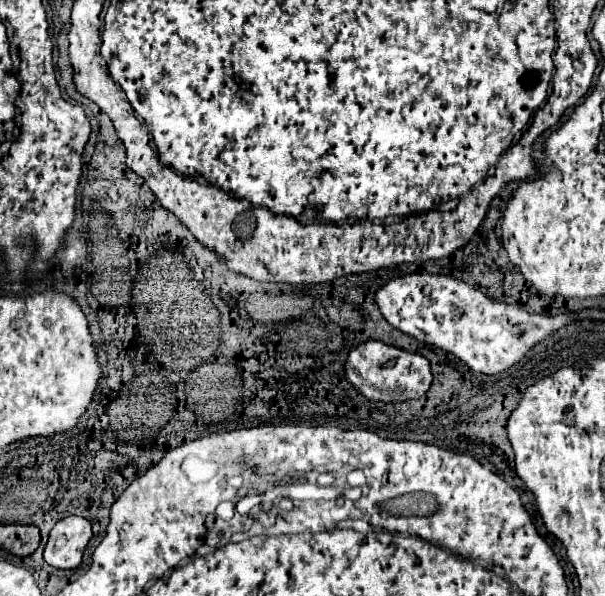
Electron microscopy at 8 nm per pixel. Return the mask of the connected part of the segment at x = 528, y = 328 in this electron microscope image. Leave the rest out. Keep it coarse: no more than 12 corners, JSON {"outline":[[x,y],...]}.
{"outline":[[390,279],[392,327],[486,375],[574,320],[526,313],[460,279]]}

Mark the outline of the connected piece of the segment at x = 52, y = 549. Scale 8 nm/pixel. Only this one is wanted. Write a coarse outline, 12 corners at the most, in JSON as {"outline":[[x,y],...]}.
{"outline":[[66,517],[50,531],[44,561],[56,569],[82,563],[92,527]]}

